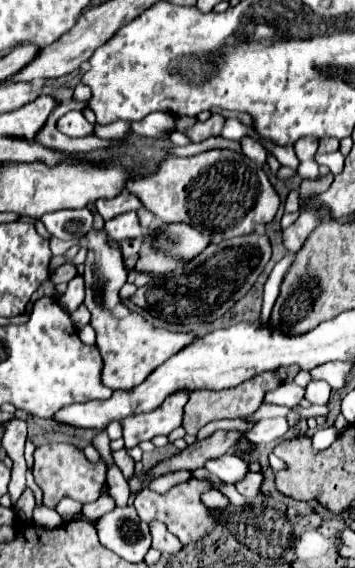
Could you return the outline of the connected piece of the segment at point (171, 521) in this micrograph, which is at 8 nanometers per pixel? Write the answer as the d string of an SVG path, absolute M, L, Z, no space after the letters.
M188 480L188 482L182 482L178 486L174 486L168 494L156 494L152 492L150 488L144 488L140 494L136 494L136 500L134 500L134 508L138 512L138 516L144 520L144 522L162 522L166 524L166 528L178 536L178 540L182 544L192 544L192 542L198 542L202 538L206 538L210 532L214 532L214 528L220 524L220 516L216 510L210 510L204 502L202 502L202 494L212 490L212 484L206 482L206 480Z

